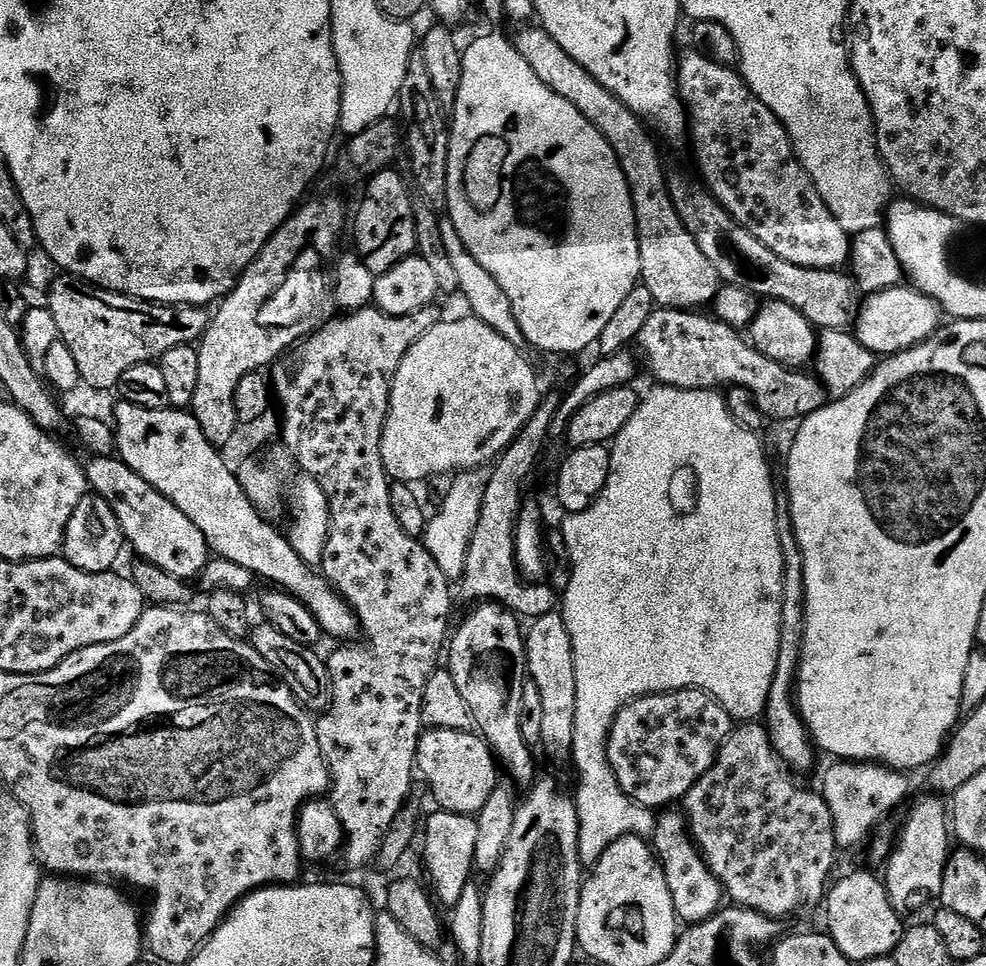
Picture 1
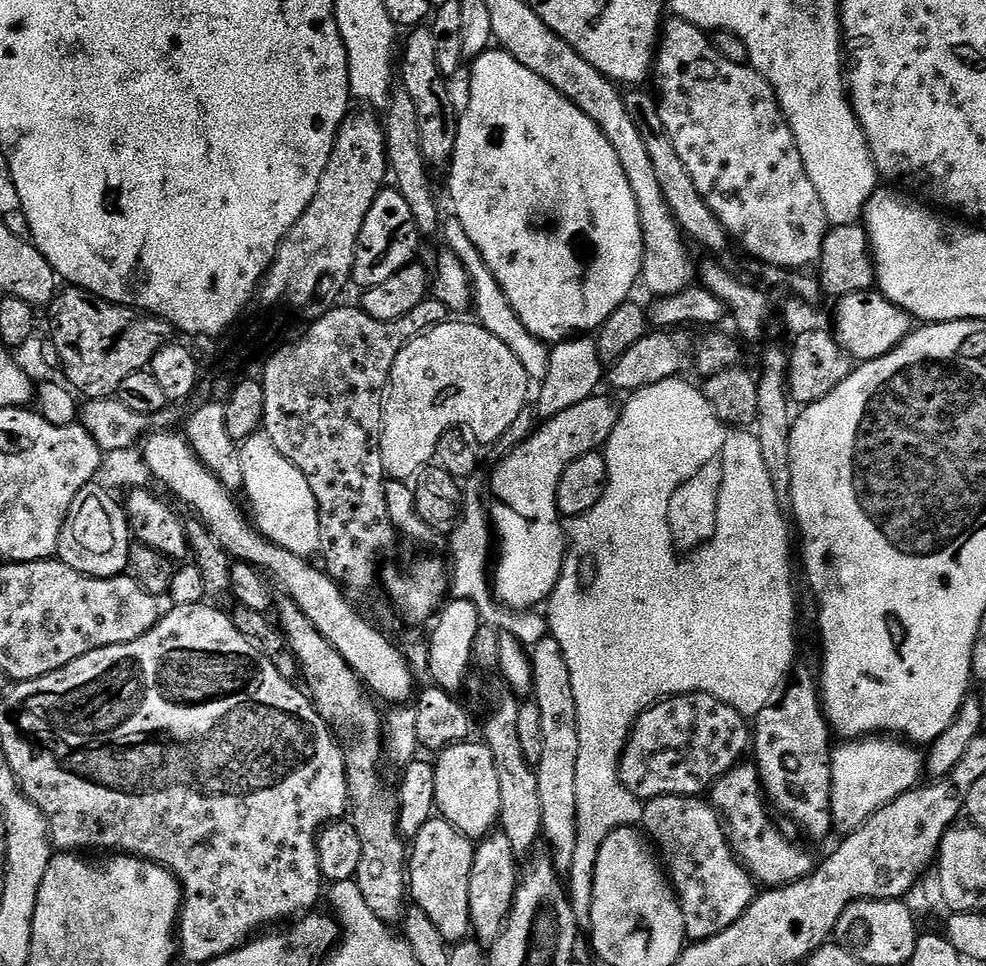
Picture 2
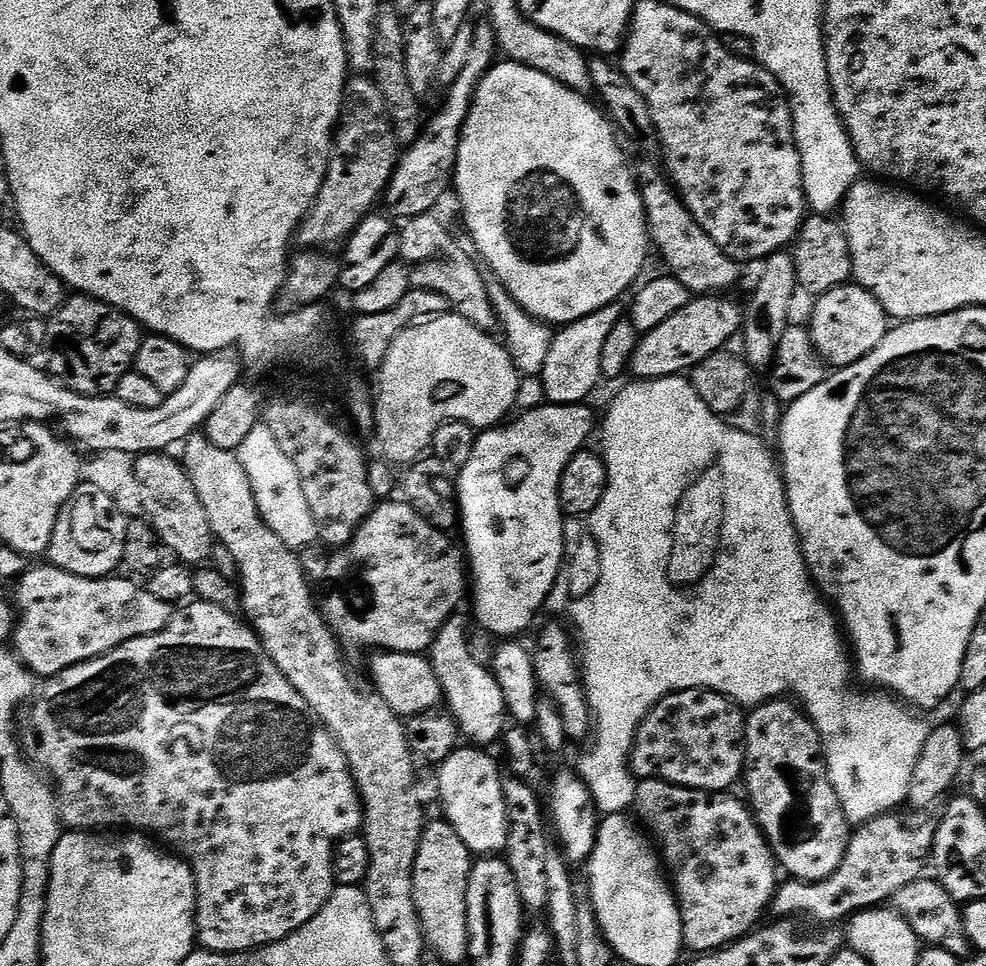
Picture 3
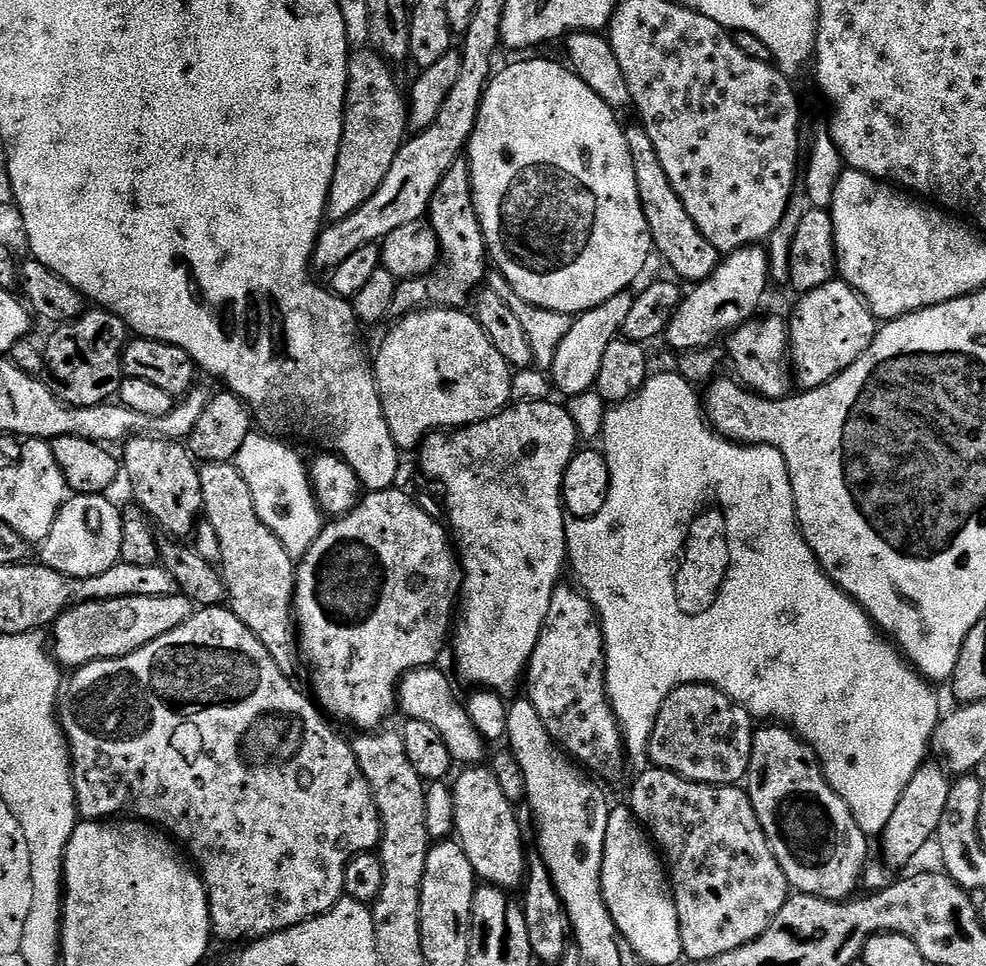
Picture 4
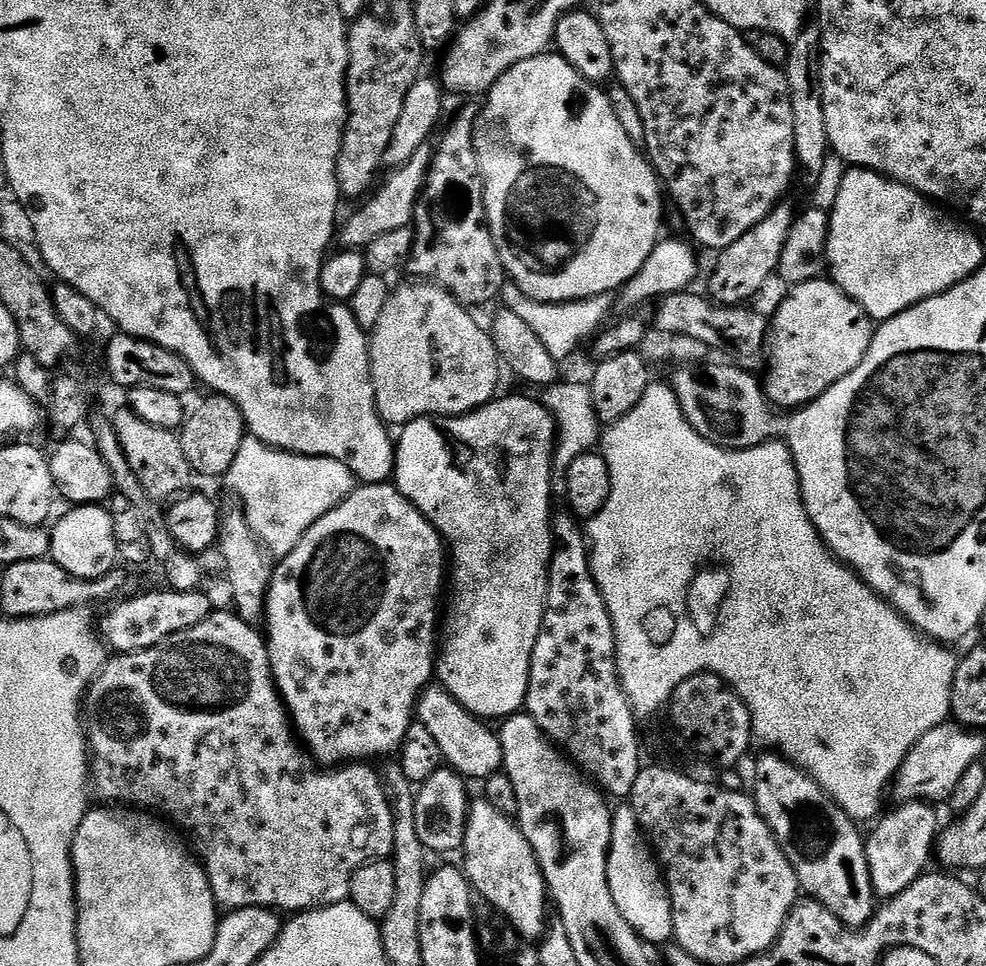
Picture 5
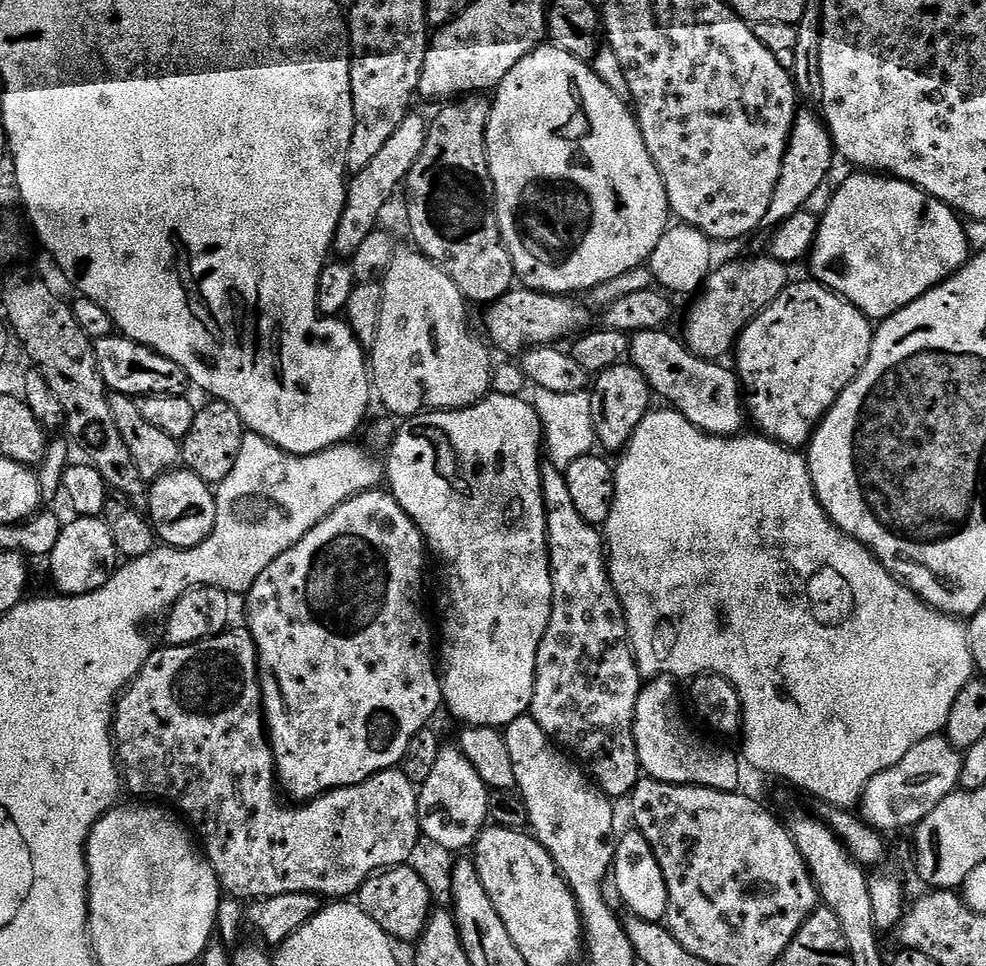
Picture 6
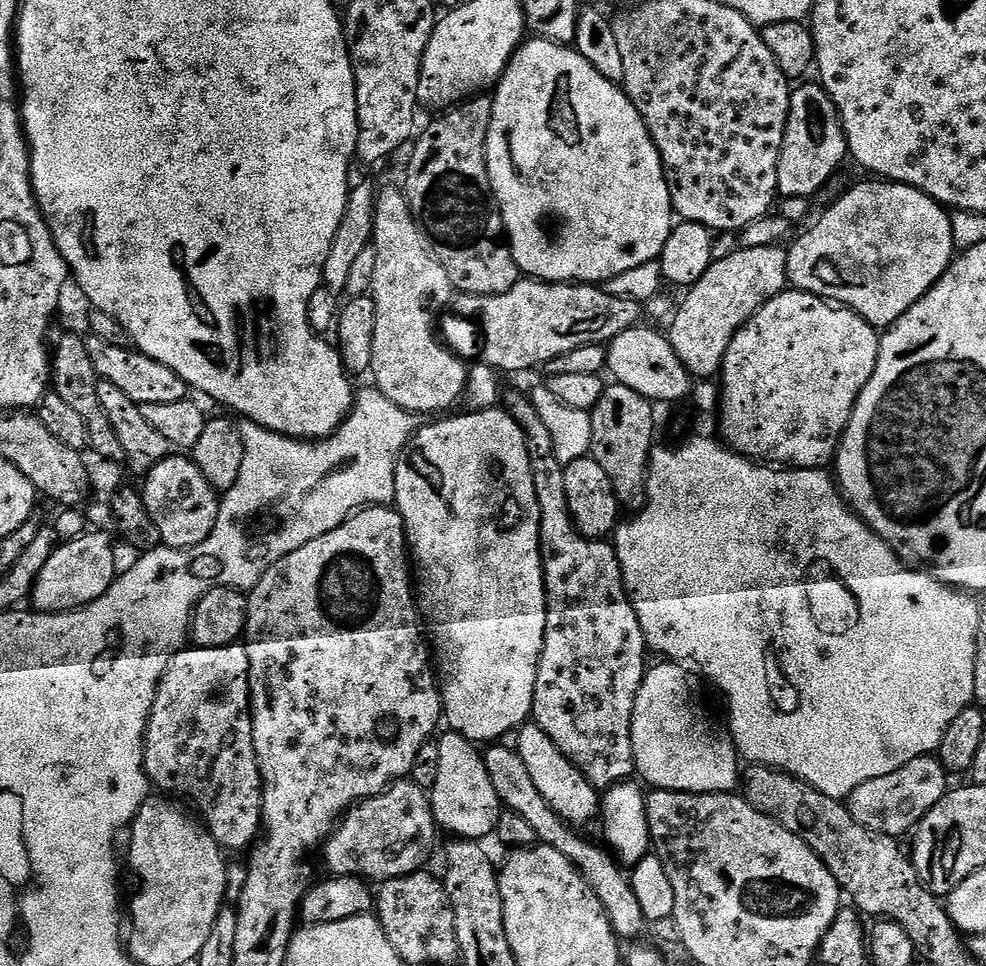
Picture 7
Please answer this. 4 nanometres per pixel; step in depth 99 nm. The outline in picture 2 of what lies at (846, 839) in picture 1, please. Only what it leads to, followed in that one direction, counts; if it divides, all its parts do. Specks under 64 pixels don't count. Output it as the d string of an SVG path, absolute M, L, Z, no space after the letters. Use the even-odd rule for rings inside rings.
M884 734L848 738L832 750L832 818L837 829L851 830L882 806L921 783L922 756L911 743Z

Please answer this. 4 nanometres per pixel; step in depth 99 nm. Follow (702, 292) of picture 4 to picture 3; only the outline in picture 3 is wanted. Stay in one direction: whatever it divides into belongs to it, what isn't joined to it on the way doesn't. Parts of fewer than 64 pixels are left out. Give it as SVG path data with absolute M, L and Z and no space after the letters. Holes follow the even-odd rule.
M713 294L710 296L696 296L689 304L682 306L678 314L673 314L671 318L666 318L662 326L657 326L654 330L641 335L638 346L632 355L630 365L631 375L636 375L637 381L657 380L667 376L678 376L688 374L700 362L705 362L715 352L727 349L732 339L736 340L738 333L744 322L745 309L736 300L731 300L728 294Z

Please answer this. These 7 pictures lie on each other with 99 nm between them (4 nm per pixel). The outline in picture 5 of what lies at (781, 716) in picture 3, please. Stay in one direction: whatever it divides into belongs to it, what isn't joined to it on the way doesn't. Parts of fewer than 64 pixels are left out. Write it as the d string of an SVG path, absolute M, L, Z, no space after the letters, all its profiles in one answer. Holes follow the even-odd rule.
M764 754L756 764L756 808L776 835L780 849L794 866L798 882L805 897L816 900L829 908L848 928L857 930L867 926L877 915L878 897L872 888L870 866L867 864L865 837L860 837L857 821L851 820L828 795L825 794L797 764L791 764L786 756Z

